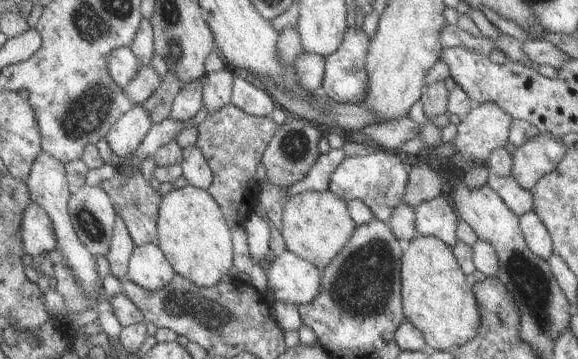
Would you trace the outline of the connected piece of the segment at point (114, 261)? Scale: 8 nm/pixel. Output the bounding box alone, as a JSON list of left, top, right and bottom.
[104,217,134,280]

